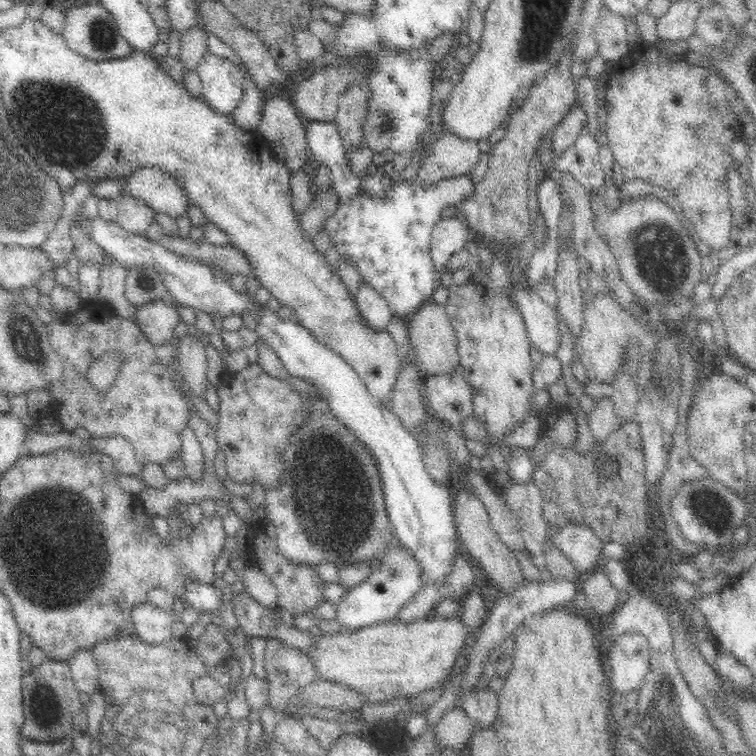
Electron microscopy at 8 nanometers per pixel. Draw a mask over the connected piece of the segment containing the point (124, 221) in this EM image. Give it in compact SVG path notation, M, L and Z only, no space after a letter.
M121 195L115 198L117 206L117 223L124 232L134 236L144 236L148 227L155 222L155 212L144 204L143 200L131 195Z

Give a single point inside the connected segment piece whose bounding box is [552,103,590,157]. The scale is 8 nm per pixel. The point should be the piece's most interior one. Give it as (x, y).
(565, 135)

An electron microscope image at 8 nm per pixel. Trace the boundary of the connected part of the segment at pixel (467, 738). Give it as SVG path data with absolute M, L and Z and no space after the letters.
M456 707L446 711L439 723L432 729L436 734L437 748L440 745L446 745L459 752L468 748L474 734L481 728L476 721L470 719L466 711Z

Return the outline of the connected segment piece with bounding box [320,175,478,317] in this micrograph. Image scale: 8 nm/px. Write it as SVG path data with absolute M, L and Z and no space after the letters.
M470 175L452 177L426 189L420 186L418 180L406 182L396 178L384 198L374 199L362 194L354 200L339 200L334 216L320 223L328 231L332 244L336 244L340 257L352 257L362 279L380 291L391 312L409 317L420 305L432 299L432 292L439 285L439 273L433 267L429 243L434 227L449 210L464 200L470 200L476 194L476 186L478 183Z

